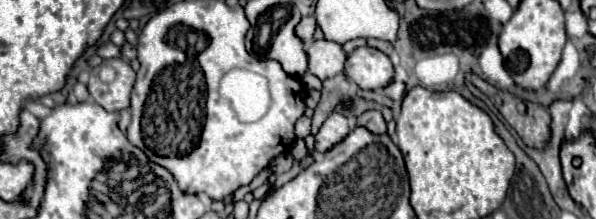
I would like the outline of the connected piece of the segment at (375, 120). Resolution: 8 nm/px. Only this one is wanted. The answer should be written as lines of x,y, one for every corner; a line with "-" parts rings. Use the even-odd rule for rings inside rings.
378,110
364,112
360,118
356,118
356,124
368,128
374,134
384,134
386,132
386,122
384,122
384,118
382,118
382,114

